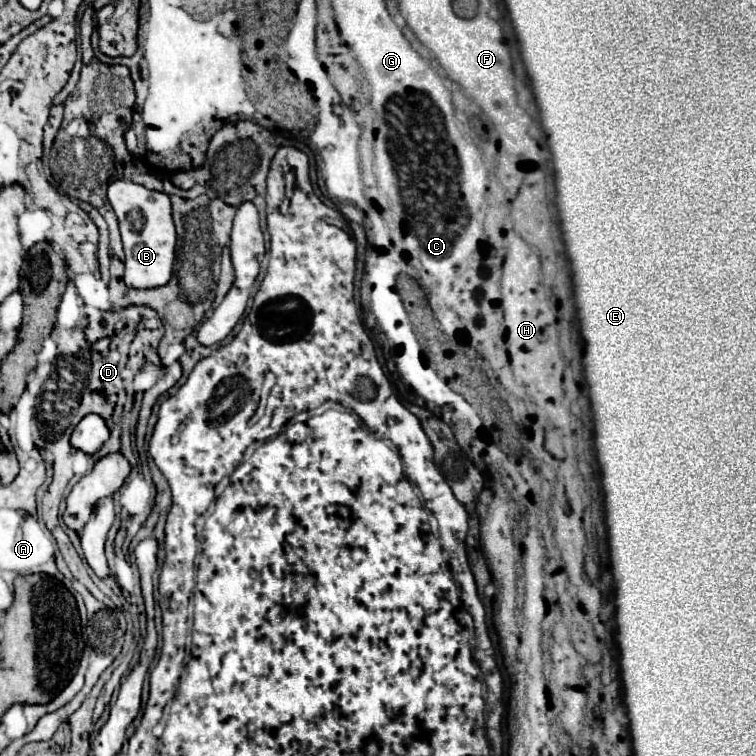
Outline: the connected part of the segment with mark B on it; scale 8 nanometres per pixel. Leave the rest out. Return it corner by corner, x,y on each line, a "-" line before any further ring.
116,180
108,186
108,202
112,204
120,222
120,234
126,254
126,272
124,272
126,286
136,290
166,286
172,278
174,246
176,246
176,228
172,222
172,208
168,194
148,190
130,180

